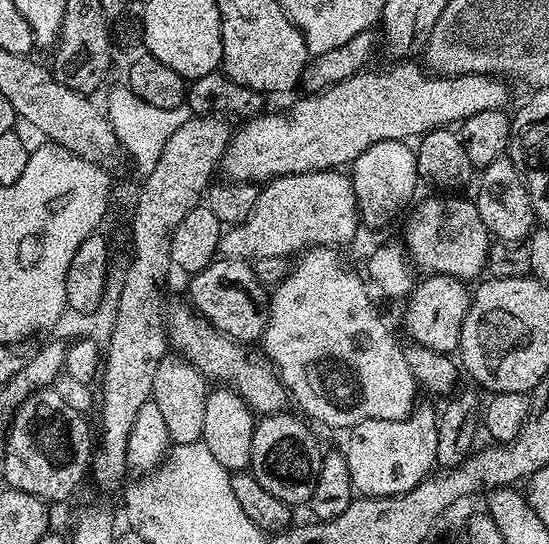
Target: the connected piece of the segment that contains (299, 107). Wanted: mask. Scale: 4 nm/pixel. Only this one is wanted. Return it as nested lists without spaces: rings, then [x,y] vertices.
[[[398,61],[391,71],[363,70],[327,87],[318,94],[307,94],[291,111],[283,115],[266,115],[259,113],[249,118],[242,128],[235,130],[230,136],[230,146],[222,155],[220,171],[231,183],[249,183],[262,185],[281,175],[295,175],[309,171],[328,171],[342,169],[353,164],[364,149],[376,145],[380,141],[400,139],[413,140],[413,135],[422,137],[435,128],[461,124],[476,113],[500,111],[510,99],[510,91],[501,78],[493,75],[440,75],[427,73],[421,66],[410,61]]]

